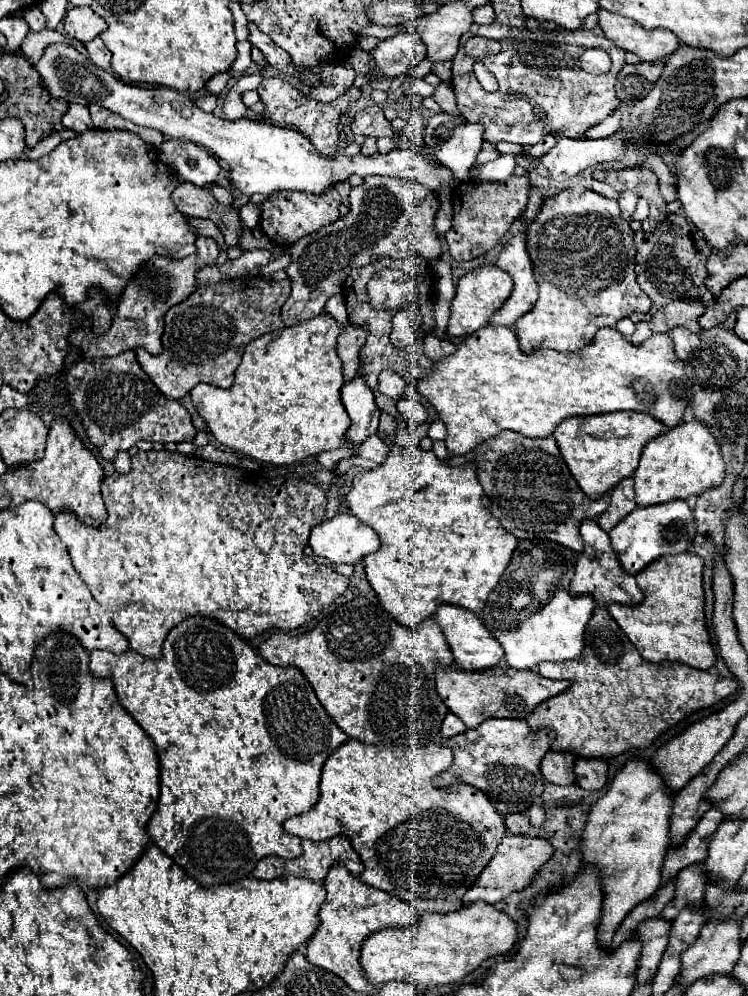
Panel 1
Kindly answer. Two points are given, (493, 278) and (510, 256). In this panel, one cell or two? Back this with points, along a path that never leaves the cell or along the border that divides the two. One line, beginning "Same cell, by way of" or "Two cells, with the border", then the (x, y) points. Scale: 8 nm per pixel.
Two cells, with the border (489, 323), (490, 318), (512, 295), (514, 287), (514, 281), (510, 274), (502, 270), (496, 263)

